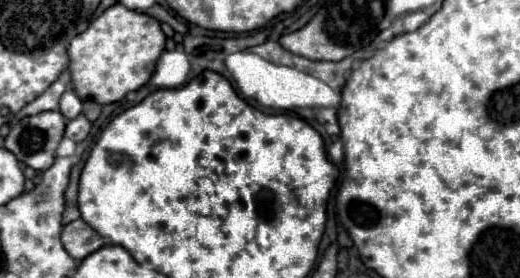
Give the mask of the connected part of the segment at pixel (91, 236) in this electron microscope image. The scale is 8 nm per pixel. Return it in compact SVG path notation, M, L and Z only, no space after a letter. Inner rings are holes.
M74 220L62 228L62 244L74 260L84 260L86 256L102 248L106 242L84 220Z

